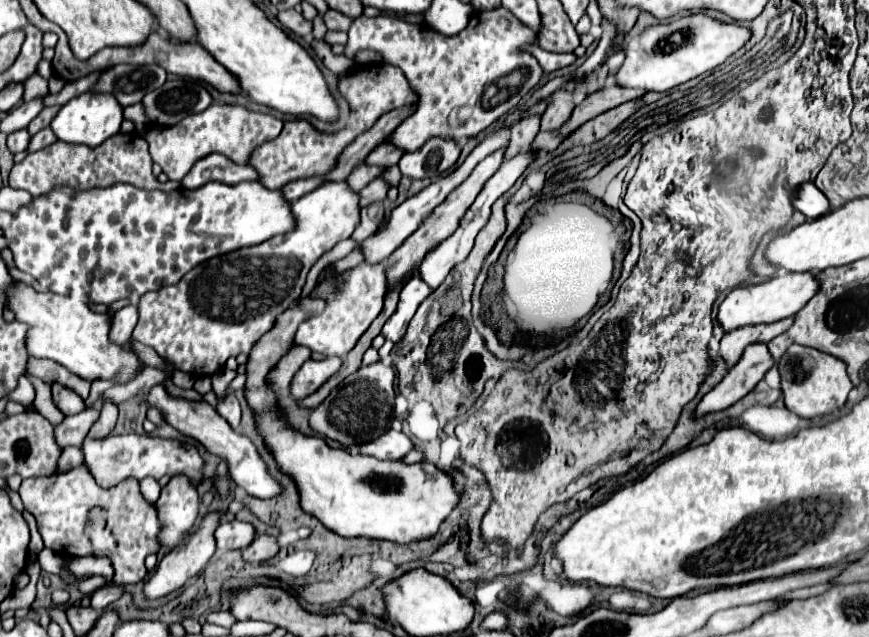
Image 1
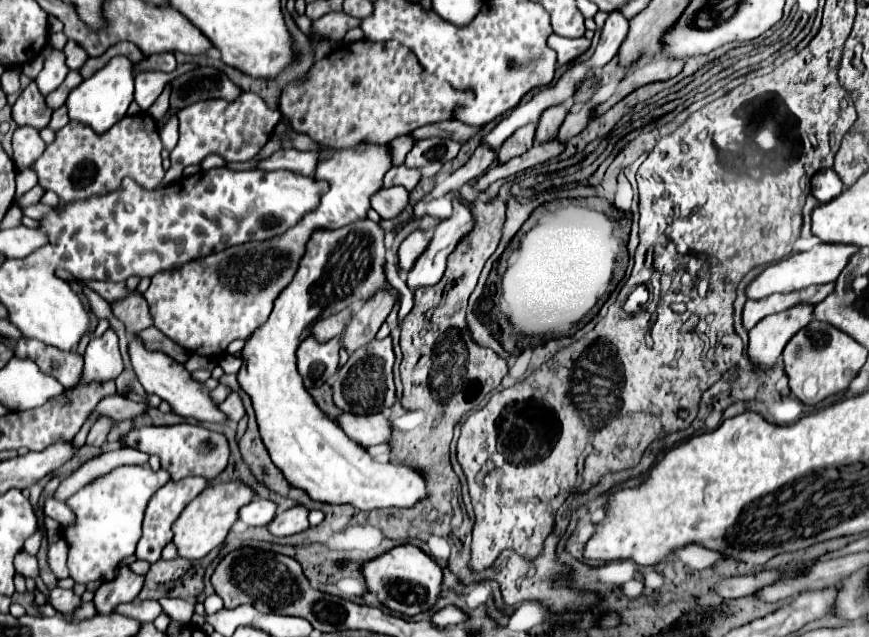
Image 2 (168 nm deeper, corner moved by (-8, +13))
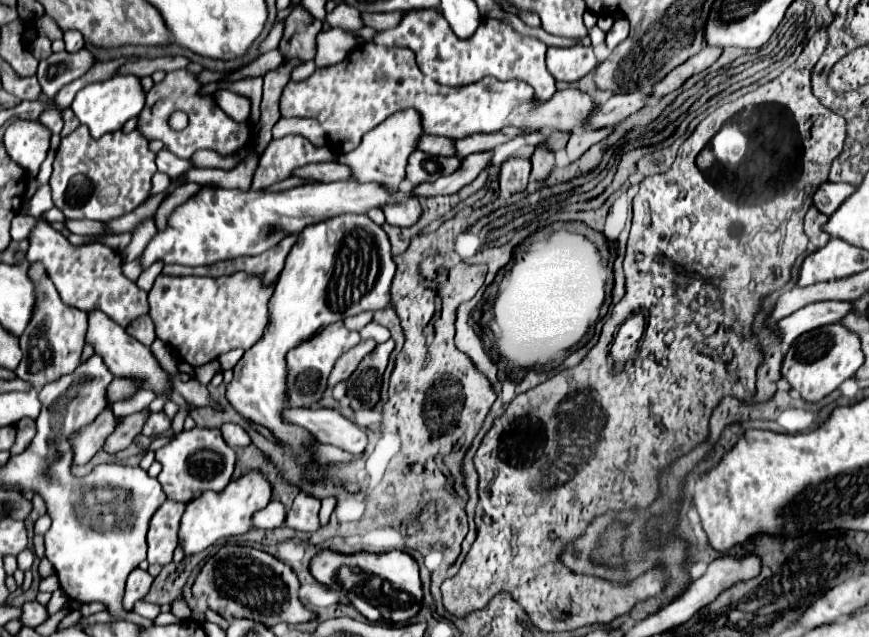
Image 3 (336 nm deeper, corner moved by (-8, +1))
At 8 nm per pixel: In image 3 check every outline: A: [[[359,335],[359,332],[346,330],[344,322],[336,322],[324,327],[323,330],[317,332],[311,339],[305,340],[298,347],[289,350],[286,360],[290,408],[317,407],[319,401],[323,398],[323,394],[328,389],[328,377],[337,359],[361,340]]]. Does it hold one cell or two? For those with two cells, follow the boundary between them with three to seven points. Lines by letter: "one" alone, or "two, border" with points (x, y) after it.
A: one

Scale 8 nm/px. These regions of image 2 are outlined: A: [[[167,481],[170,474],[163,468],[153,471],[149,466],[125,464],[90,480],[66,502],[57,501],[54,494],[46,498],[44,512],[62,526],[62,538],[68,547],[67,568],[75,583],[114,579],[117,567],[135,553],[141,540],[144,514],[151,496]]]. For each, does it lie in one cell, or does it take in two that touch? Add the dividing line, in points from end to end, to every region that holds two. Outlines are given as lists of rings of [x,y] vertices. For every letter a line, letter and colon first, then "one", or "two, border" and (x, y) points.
A: two, border (66, 502), (74, 518), (70, 524), (62, 528)

